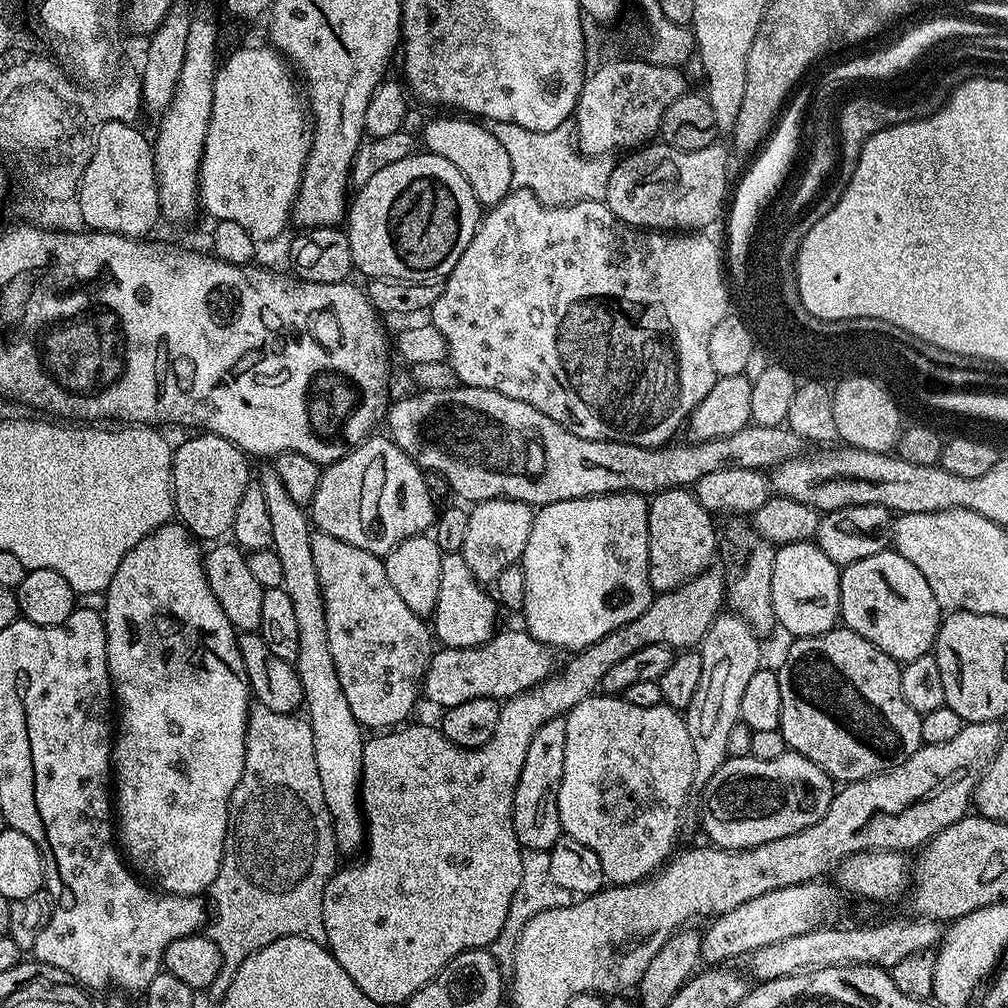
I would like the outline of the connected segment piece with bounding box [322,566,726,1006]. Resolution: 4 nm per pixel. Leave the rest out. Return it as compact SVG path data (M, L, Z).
M716 566L674 590L659 593L634 622L618 626L606 638L575 653L561 672L553 671L538 686L503 701L498 726L494 726L490 742L481 748L460 748L447 740L439 727L431 728L428 724L409 723L365 739L360 803L366 825L366 847L359 859L352 862L357 864L341 867L329 878L322 894L322 922L328 951L338 966L354 978L366 998L382 1006L403 1005L458 954L471 948L488 948L502 934L510 902L518 890L518 882L522 882L524 852L514 834L512 811L514 790L534 734L555 716L564 716L578 702L593 695L600 688L606 670L634 654L634 650L655 644L665 644L673 650L699 645L725 604L726 576L724 580Z

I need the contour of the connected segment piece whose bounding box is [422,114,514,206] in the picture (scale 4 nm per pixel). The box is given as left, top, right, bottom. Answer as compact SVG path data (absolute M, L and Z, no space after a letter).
M460 114L444 115L448 116L427 121L422 135L423 147L436 156L446 158L446 162L454 162L454 166L462 170L466 182L470 182L470 190L474 190L474 198L480 205L493 206L502 202L514 188L510 158L506 155L502 142L498 142L491 127L485 126L479 119L465 118Z

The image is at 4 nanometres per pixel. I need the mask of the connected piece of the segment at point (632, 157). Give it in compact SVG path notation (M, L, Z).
M652 142L647 146L641 147L639 150L632 150L627 153L625 160L616 160L612 166L610 174L610 182L608 183L608 194L606 203L610 211L622 221L623 224L630 224L634 228L642 228L645 230L659 230L665 234L688 234L693 230L704 230L707 224L712 224L716 220L716 215L720 212L720 207L725 207L726 197L730 192L730 184L728 188L728 152L722 146L723 143L717 142L706 146L702 150L694 150L693 152L683 152L677 148L672 148L669 144L663 142Z

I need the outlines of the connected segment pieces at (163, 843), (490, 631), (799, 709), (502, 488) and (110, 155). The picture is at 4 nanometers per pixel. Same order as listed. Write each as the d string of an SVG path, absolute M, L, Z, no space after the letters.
M169 522L160 528L155 528L149 536L142 538L142 542L138 542L138 546L134 546L134 550L126 554L126 558L122 558L114 578L110 578L110 586L108 591L103 593L102 600L104 600L102 615L108 643L108 674L112 681L114 700L118 705L119 728L115 733L112 746L114 820L118 825L118 844L127 863L141 877L149 881L156 880L155 887L159 891L170 896L200 896L207 893L211 889L214 878L218 878L218 870L222 866L224 839L228 829L230 794L234 794L234 786L238 786L238 778L242 778L242 770L246 762L250 689L246 670L242 666L242 656L236 645L238 633L226 618L226 614L222 614L222 606L218 606L218 600L214 598L214 592L210 590L210 582L206 582L201 545L179 522Z
M445 552L442 579L438 582L436 611L430 617L435 639L445 648L473 648L485 644L497 631L496 612L498 604L493 593L474 578L464 557L459 552Z
M837 626L829 632L823 632L817 636L802 636L793 639L791 643L792 645L789 646L788 653L785 654L780 668L775 669L778 678L778 694L782 694L779 729L782 738L787 742L791 751L810 758L810 762L814 762L814 766L821 768L826 775L832 777L833 781L851 782L862 778L870 778L879 772L885 772L886 769L900 764L906 758L910 758L910 754L914 754L920 749L922 743L921 713L915 712L910 706L910 702L906 702L906 698L902 694L901 665L894 658L890 658L890 654L886 654L882 650L878 650L878 646L866 642L866 638L862 638L862 634L854 634L854 630L843 626Z
M457 386L437 392L417 391L416 396L391 401L386 413L387 435L424 472L437 472L446 478L449 489L464 502L482 500L521 500L533 506L566 502L570 498L605 496L611 492L655 494L671 488L688 488L713 470L758 468L770 470L793 460L805 451L806 441L787 426L758 426L751 423L738 434L714 438L706 442L673 443L659 448L647 448L617 440L591 440L570 434L554 418L546 418L542 410L534 410L518 398L506 398L498 390Z
M126 121L106 122L97 130L96 145L93 158L86 166L82 174L79 200L81 202L82 215L85 219L85 229L94 232L109 232L119 236L144 238L156 223L161 223L160 199L158 198L158 178L154 166L154 154L152 153L153 141L148 140L139 132L135 123Z

